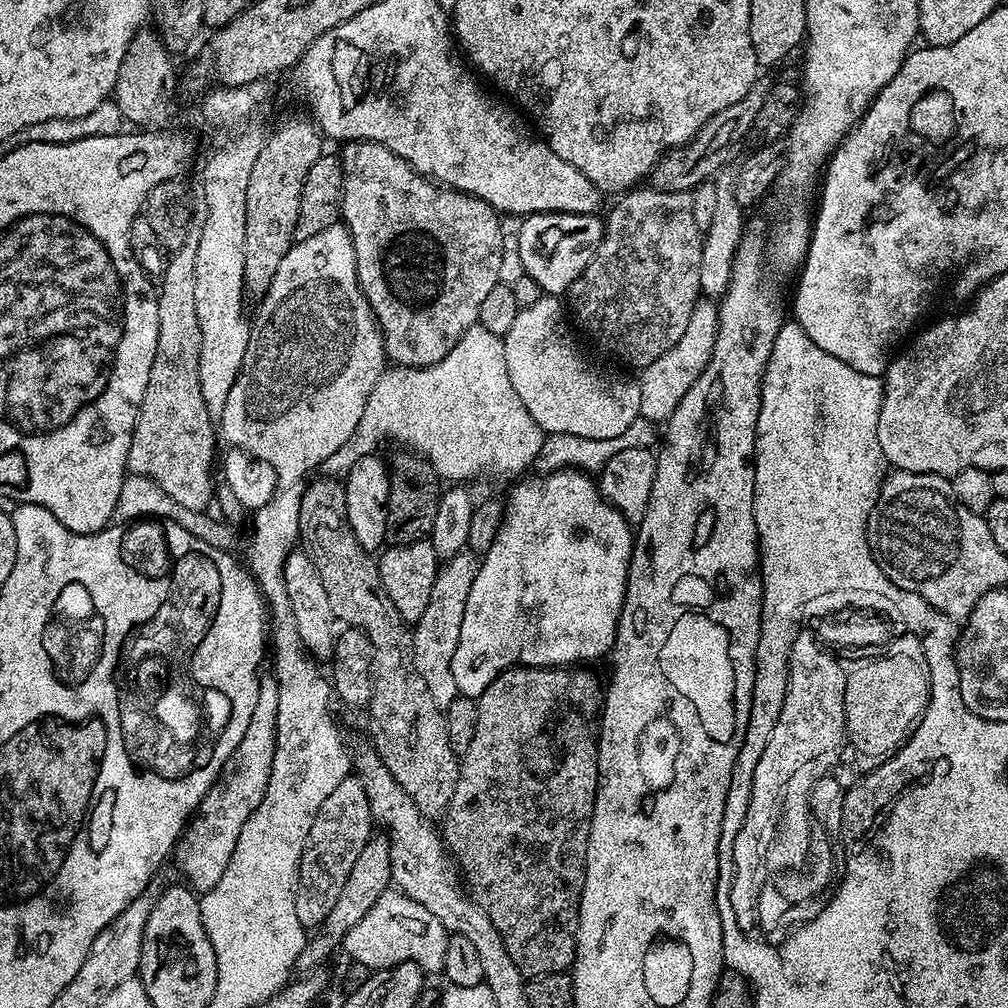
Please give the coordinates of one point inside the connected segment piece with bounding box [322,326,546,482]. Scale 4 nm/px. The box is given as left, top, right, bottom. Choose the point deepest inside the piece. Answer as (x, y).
(461, 414)

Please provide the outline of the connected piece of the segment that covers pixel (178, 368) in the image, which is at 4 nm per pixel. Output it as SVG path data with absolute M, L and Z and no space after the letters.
M181 250L167 257L164 275L158 284L158 346L154 354L154 366L150 366L150 382L146 382L146 394L140 403L132 431L127 471L133 476L152 480L167 496L174 498L178 506L186 506L186 510L195 512L205 511L204 500L211 496L213 499L212 451L216 448L216 452L218 448L218 432L202 400L202 386L198 378L201 350L202 330L198 326L194 302L194 255L191 251Z

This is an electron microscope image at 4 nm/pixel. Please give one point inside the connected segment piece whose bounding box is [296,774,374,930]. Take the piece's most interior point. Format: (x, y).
(344, 825)

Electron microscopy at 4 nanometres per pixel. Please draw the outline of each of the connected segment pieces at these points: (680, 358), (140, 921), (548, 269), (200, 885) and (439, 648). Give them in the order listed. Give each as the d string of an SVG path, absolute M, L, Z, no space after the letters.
M708 298L697 300L682 338L678 338L678 343L670 346L670 350L666 350L662 358L650 362L650 366L646 366L639 373L641 417L653 424L662 424L671 419L682 398L686 398L686 390L690 390L690 386L698 382L702 370L706 370L706 366L712 361L719 325L720 314L717 305Z
M152 881L138 898L128 903L125 910L105 926L90 946L90 953L75 975L75 978L88 977L89 987L97 1000L101 1000L122 982L133 979L140 967L142 934L145 932L146 920L154 908L154 902L160 896L162 886L159 881Z
M537 212L521 224L524 225L518 228L518 241L524 275L538 282L544 294L564 294L594 258L604 237L605 221L596 214L579 216L573 212Z
M261 675L258 706L254 706L254 718L250 718L250 726L246 726L242 742L238 742L234 754L230 754L225 762L220 777L202 798L198 811L189 819L174 849L174 860L180 863L184 871L183 879L197 893L203 894L218 886L218 878L222 878L226 866L230 866L230 854L234 854L234 846L238 846L238 834L242 834L242 826L250 814L256 812L266 794L276 753L279 689L275 675Z
M471 550L460 552L445 561L434 578L434 590L430 590L430 603L422 618L411 629L412 660L416 663L416 672L426 682L426 690L430 698L434 698L434 706L441 710L450 706L458 694L454 686L454 670L452 659L454 650L462 634L462 614L466 614L466 598L470 598L470 586L474 578L478 578L481 557Z

